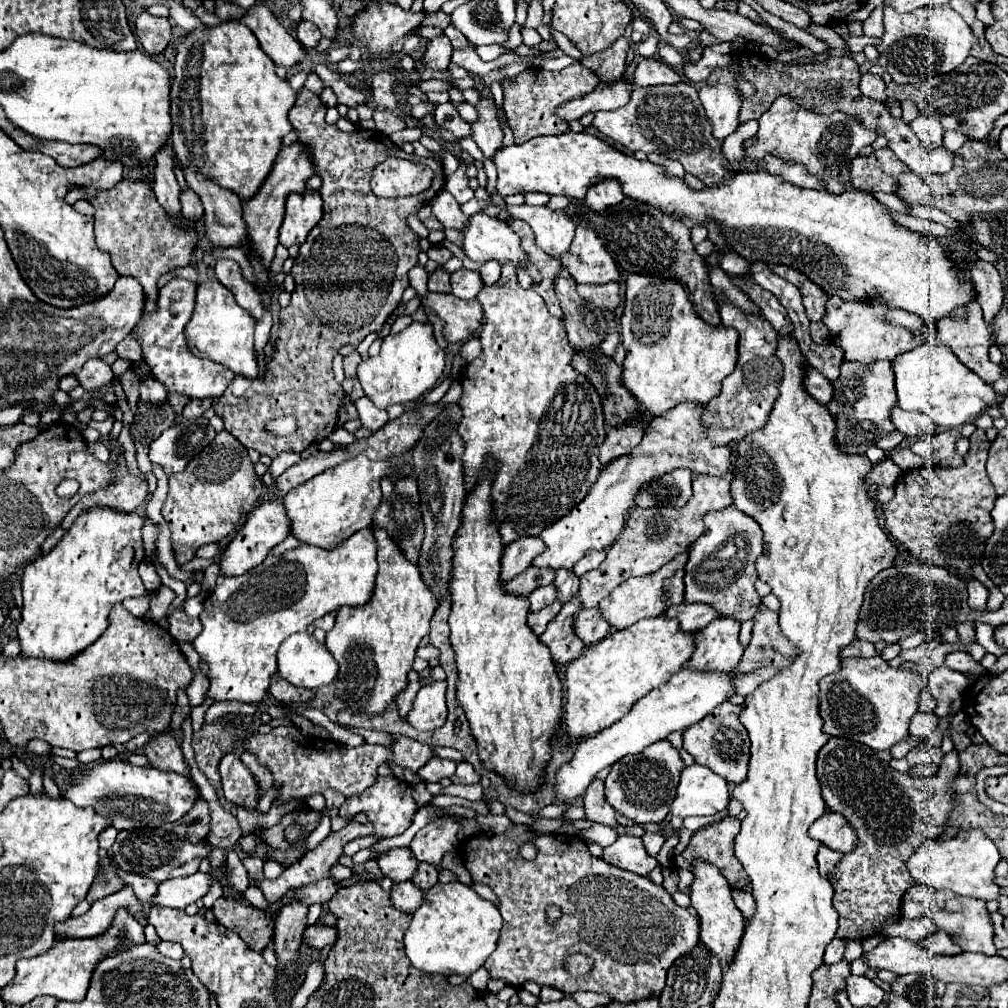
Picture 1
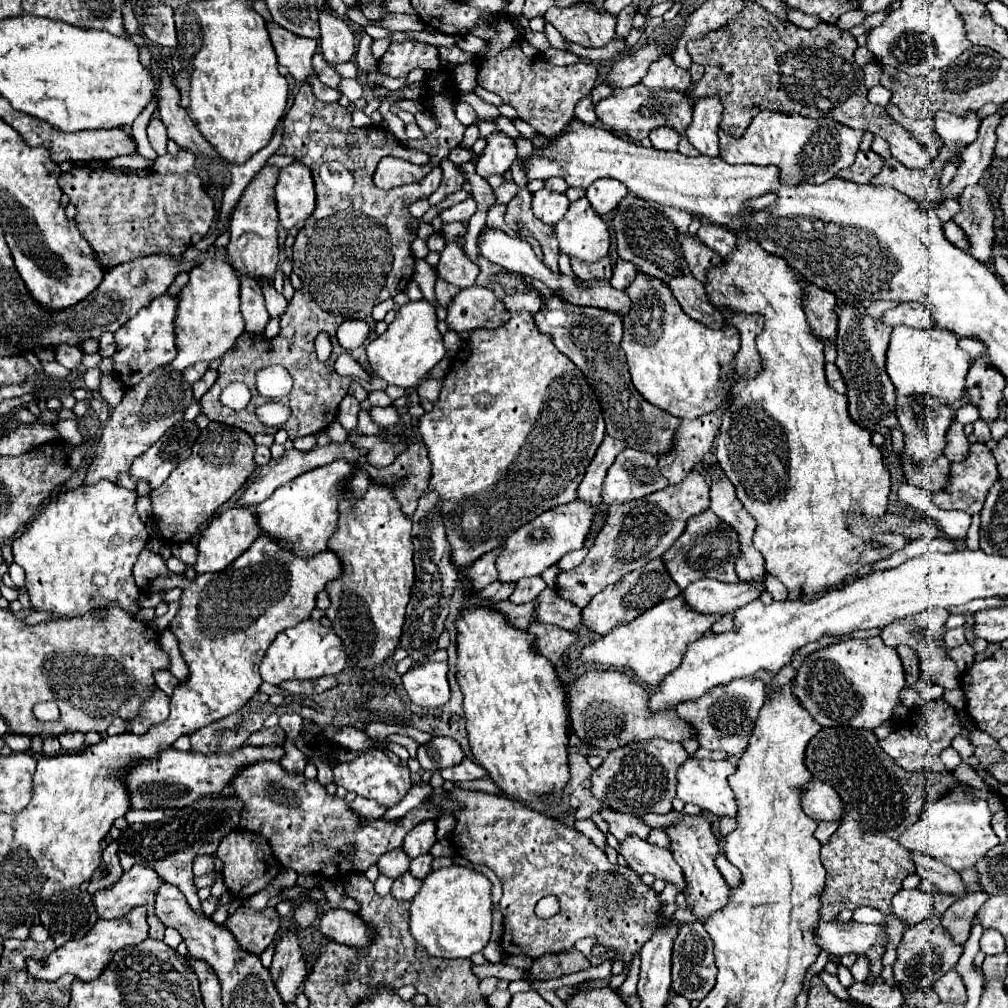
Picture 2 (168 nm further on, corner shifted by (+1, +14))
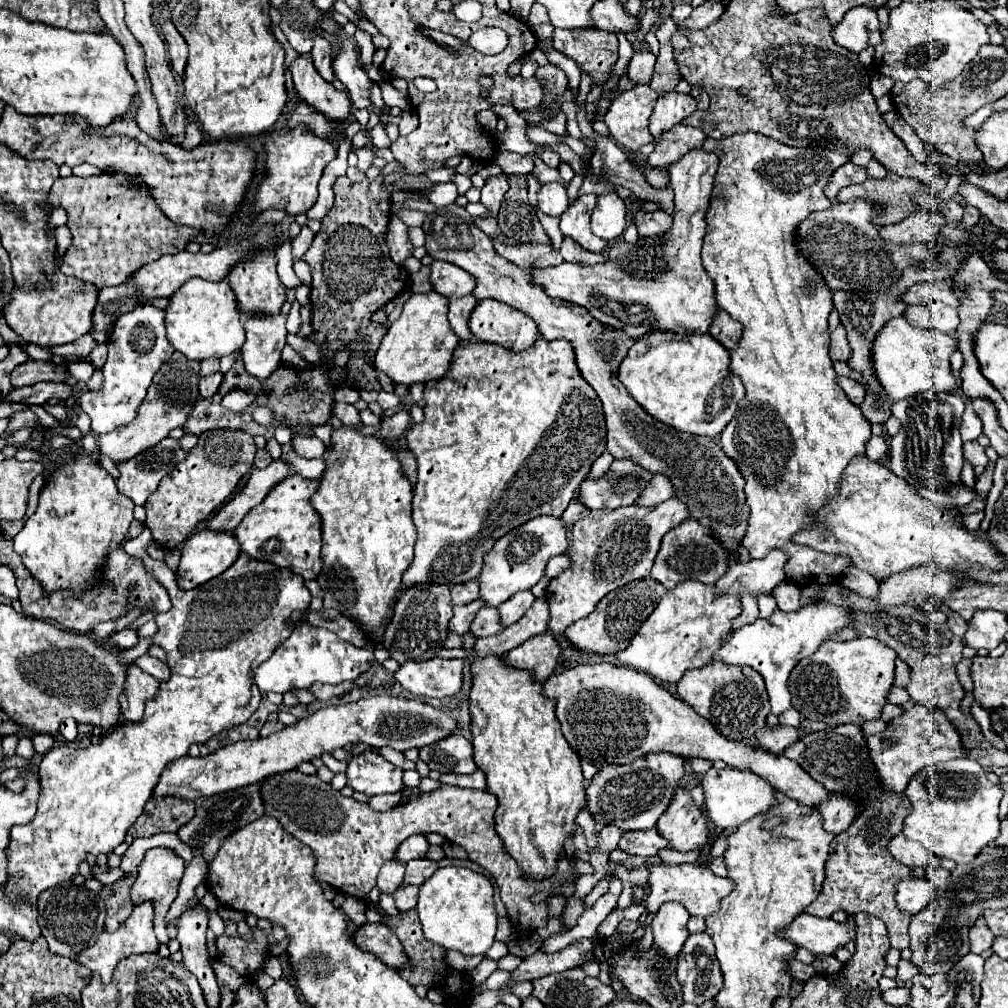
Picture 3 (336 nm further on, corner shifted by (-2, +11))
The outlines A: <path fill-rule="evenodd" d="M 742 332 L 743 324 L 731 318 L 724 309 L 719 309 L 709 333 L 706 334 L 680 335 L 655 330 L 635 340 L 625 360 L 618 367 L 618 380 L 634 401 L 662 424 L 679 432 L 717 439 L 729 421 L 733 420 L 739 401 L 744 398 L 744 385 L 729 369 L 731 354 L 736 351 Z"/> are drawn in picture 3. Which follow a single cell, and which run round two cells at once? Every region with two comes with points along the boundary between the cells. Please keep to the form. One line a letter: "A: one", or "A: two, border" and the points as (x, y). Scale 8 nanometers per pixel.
A: two, border (709, 332), (720, 344), (730, 355)

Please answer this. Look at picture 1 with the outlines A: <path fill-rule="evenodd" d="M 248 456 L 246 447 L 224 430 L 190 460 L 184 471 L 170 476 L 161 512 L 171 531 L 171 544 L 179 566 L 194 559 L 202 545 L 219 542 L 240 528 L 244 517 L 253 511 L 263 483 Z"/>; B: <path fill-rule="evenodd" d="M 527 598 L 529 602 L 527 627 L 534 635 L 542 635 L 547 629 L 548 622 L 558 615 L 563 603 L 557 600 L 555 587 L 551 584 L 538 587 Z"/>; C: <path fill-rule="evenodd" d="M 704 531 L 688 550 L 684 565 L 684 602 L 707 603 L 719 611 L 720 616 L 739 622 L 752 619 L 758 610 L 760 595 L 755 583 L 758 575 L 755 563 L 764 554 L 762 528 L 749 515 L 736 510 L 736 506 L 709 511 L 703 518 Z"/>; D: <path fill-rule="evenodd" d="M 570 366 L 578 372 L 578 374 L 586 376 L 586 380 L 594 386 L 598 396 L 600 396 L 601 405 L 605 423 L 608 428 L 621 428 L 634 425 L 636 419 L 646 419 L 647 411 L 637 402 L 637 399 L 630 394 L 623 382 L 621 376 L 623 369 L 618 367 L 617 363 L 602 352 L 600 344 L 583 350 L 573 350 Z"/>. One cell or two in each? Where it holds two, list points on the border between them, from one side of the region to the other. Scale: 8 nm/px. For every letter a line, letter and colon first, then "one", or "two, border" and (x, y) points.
A: one
B: two, border (557, 600), (554, 600), (544, 608), (529, 612)
C: one
D: one

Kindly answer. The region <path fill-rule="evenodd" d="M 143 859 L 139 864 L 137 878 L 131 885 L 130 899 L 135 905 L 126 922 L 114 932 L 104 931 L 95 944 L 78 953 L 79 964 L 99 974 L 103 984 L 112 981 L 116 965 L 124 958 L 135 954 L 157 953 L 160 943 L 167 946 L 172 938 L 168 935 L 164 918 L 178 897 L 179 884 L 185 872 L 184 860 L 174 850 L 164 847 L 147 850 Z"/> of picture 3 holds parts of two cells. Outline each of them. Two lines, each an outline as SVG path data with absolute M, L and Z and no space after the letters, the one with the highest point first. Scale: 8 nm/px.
M152 848L147 850L144 860L139 864L137 878L131 885L130 899L137 905L141 902L149 901L153 903L155 910L155 933L159 942L167 946L172 936L168 935L164 918L174 899L178 897L179 884L185 872L184 860L174 850L170 848Z
M145 901L134 905L132 913L130 913L126 922L118 927L118 930L111 933L104 931L96 939L95 944L78 953L77 961L88 968L89 971L99 974L103 984L108 984L112 981L116 965L119 965L121 960L135 954L157 953L160 943L155 933L155 910L153 903Z

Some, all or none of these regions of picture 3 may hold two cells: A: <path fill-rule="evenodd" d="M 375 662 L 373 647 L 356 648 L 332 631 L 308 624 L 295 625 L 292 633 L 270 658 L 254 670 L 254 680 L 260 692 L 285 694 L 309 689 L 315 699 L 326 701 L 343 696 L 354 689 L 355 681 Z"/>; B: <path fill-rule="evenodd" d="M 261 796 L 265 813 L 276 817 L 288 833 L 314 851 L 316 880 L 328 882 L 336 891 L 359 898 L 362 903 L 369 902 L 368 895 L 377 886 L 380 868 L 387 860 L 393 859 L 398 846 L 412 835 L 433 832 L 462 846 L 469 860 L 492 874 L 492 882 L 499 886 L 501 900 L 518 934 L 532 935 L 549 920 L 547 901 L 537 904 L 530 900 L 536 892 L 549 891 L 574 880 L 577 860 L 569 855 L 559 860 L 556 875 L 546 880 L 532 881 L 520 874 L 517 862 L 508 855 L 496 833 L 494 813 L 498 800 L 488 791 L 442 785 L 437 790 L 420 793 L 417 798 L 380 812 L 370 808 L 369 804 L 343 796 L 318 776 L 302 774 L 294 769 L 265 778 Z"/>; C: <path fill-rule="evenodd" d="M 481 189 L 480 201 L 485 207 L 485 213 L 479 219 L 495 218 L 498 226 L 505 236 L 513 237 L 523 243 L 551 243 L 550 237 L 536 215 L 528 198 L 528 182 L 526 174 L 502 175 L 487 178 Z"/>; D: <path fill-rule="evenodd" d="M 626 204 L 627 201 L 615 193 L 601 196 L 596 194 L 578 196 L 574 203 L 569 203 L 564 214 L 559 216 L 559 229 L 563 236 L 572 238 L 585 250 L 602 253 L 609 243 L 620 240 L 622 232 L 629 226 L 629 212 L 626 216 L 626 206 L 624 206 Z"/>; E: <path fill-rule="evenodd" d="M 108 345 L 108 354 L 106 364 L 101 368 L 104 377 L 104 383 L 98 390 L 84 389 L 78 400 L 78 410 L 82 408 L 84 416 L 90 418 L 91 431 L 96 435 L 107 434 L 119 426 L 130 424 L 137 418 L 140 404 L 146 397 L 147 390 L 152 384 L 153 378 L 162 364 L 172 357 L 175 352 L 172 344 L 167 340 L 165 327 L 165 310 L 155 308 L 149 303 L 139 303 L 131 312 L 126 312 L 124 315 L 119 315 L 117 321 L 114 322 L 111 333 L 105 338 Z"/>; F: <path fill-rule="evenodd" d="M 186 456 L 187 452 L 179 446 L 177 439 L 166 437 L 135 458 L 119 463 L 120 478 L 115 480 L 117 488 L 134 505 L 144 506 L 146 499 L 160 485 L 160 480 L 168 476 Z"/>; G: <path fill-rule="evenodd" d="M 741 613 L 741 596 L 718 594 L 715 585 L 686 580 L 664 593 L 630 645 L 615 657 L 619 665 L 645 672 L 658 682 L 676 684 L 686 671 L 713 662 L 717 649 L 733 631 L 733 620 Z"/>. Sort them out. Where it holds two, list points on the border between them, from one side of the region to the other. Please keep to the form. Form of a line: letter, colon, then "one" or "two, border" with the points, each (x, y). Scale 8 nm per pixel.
A: two, border (354, 681), (347, 680), (336, 684), (316, 682), (309, 689)
B: one
C: two, border (507, 175), (508, 189), (501, 199), (497, 218)
D: two, border (599, 196), (590, 214), (590, 228), (596, 235), (605, 239), (608, 243)
E: one
F: one
G: one

